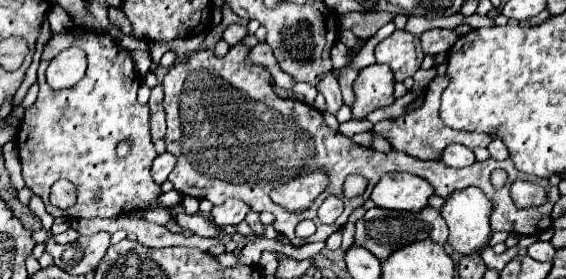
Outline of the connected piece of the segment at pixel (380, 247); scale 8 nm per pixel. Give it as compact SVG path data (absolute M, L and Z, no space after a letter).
M374 206L374 208L366 210L366 214L356 222L354 246L362 246L362 248L370 250L378 260L384 262L390 256L390 252L396 252L398 248L424 240L424 238L430 238L440 246L446 244L448 226L438 210L426 206L420 212L396 212L396 210L384 210L384 208Z

